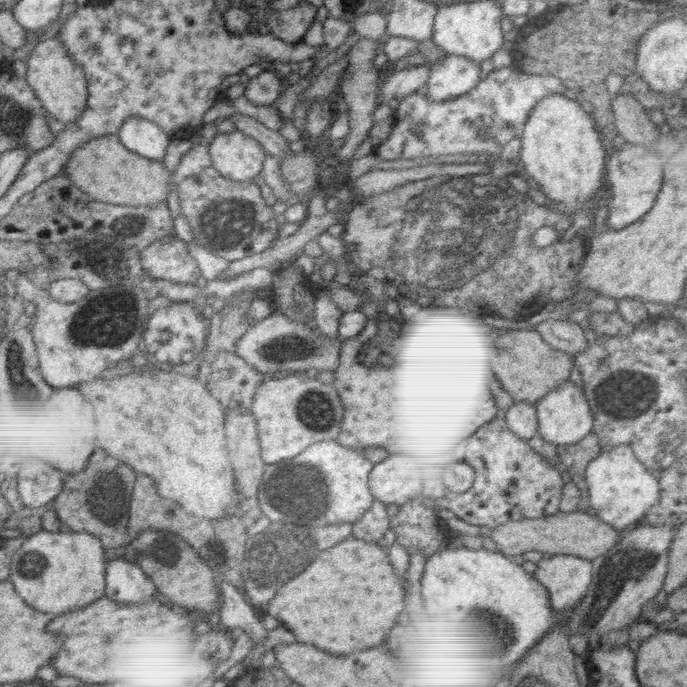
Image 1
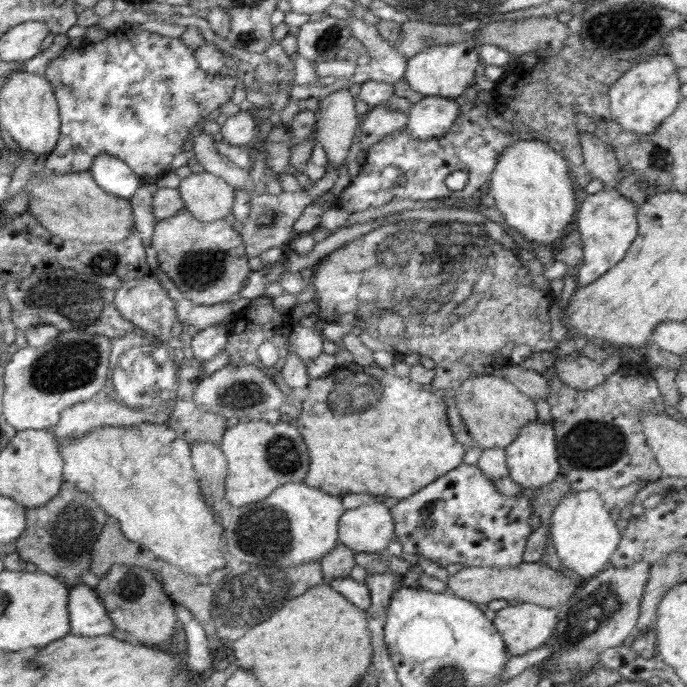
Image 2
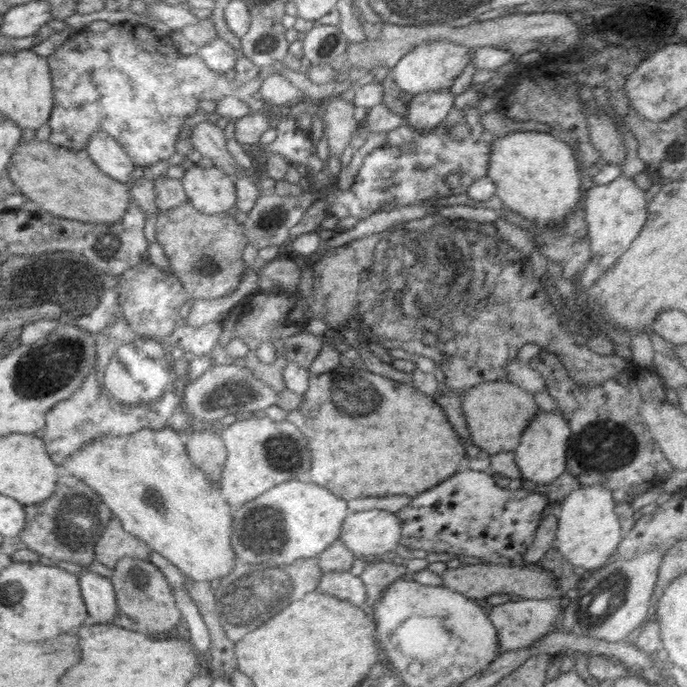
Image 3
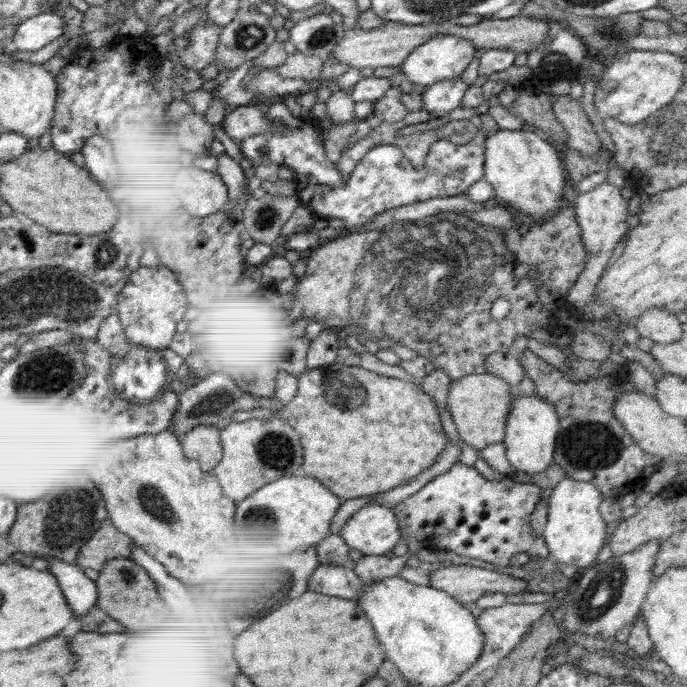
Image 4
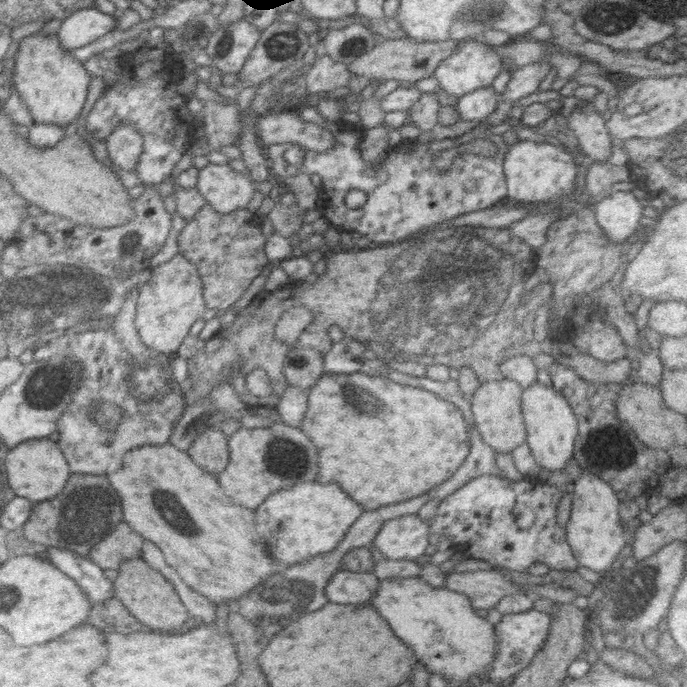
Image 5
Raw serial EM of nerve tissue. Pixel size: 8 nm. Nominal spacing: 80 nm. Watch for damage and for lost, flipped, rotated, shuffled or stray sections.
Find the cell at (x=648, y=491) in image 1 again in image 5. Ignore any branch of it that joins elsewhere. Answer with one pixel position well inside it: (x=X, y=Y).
(x=596, y=533)

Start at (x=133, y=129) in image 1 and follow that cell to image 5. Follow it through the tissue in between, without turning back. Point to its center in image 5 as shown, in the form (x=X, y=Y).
(x=124, y=145)

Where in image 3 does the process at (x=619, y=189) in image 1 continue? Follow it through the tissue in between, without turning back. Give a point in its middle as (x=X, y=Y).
(x=617, y=211)

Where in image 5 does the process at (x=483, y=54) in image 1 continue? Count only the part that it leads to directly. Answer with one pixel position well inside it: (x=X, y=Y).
(x=476, y=65)

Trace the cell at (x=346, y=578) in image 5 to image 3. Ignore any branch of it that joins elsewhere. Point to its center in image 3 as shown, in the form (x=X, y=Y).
(x=344, y=585)

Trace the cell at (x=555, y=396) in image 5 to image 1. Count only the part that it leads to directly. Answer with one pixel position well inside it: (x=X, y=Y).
(x=565, y=419)

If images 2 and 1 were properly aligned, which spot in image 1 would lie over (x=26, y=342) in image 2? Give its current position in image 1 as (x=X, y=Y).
(x=54, y=302)

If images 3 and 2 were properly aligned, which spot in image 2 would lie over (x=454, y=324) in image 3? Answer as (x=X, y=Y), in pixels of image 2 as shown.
(x=447, y=320)

